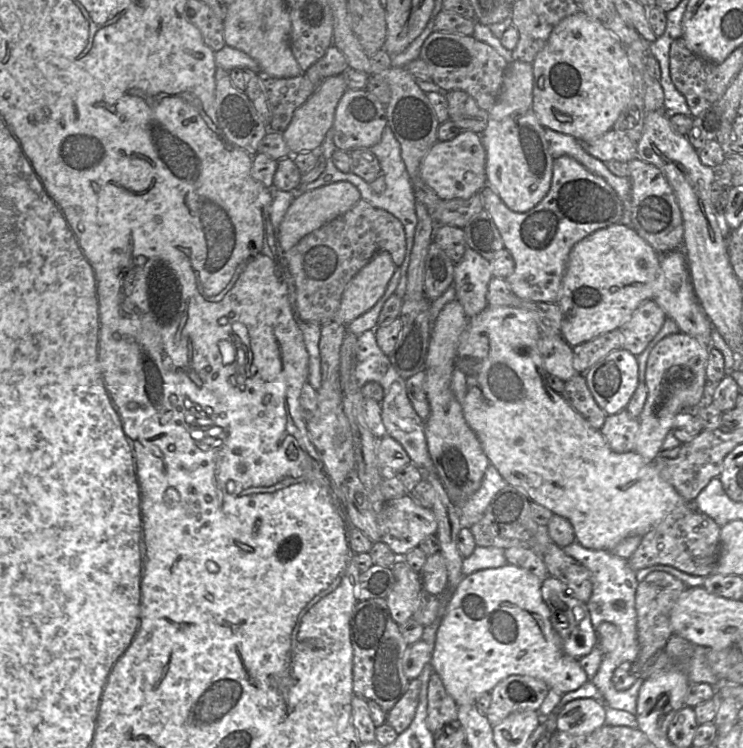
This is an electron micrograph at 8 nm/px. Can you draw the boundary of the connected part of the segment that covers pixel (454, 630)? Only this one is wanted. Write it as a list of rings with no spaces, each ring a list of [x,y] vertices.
[[[507,563],[463,576],[450,593],[430,665],[458,706],[475,704],[482,694],[491,693],[498,683],[512,675],[540,679],[549,689],[562,695],[575,691],[588,681],[579,661],[564,652],[561,638],[551,626],[549,608],[541,594],[541,583],[529,571]]]

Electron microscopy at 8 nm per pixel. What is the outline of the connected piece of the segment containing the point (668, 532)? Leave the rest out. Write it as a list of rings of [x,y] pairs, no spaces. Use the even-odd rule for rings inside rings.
[[[694,504],[679,506],[643,536],[638,548],[627,559],[628,566],[636,572],[653,565],[667,565],[692,576],[707,577],[713,573],[719,559],[720,530],[721,527],[712,518],[694,507]]]

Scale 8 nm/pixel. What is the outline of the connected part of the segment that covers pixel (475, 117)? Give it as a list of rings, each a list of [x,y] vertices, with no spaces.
[[[450,90],[445,93],[448,103],[449,120],[462,130],[481,134],[487,127],[489,113],[481,109],[474,98],[463,90]]]

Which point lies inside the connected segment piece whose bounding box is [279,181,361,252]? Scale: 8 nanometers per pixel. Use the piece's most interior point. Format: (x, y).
(310, 210)

